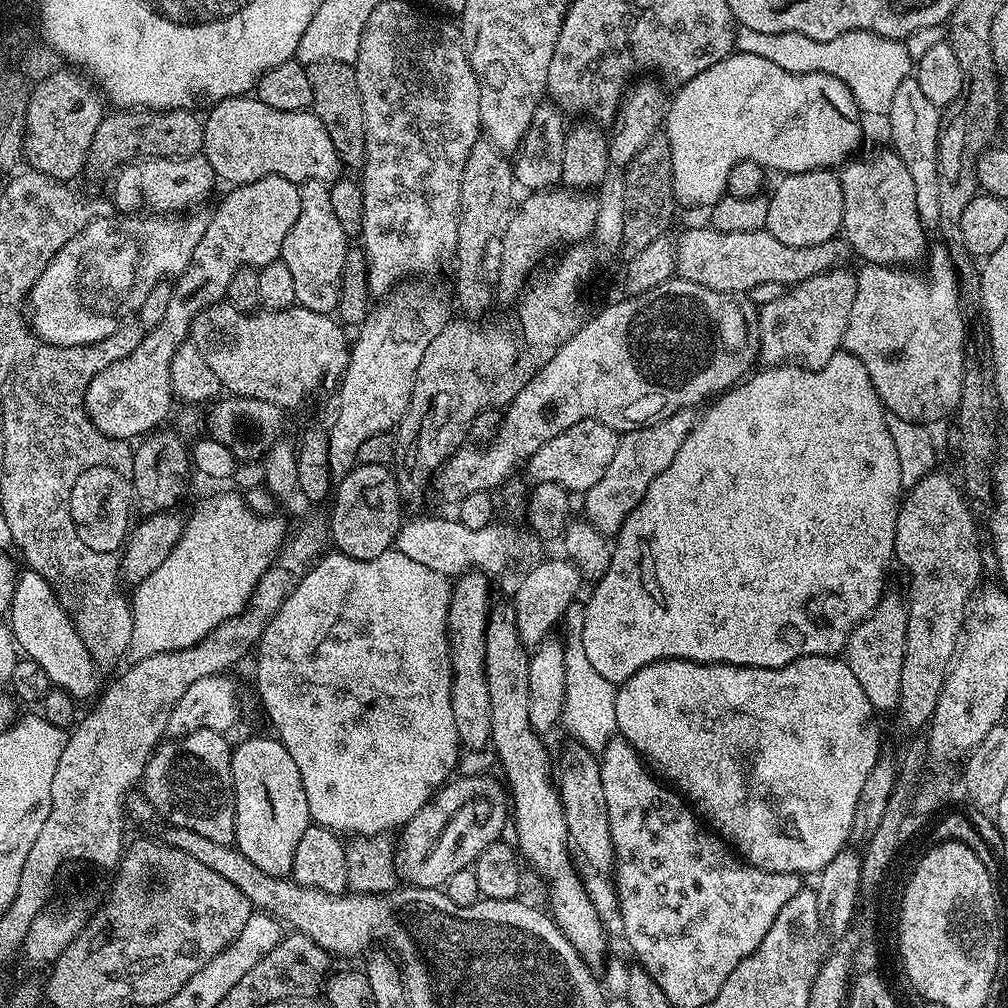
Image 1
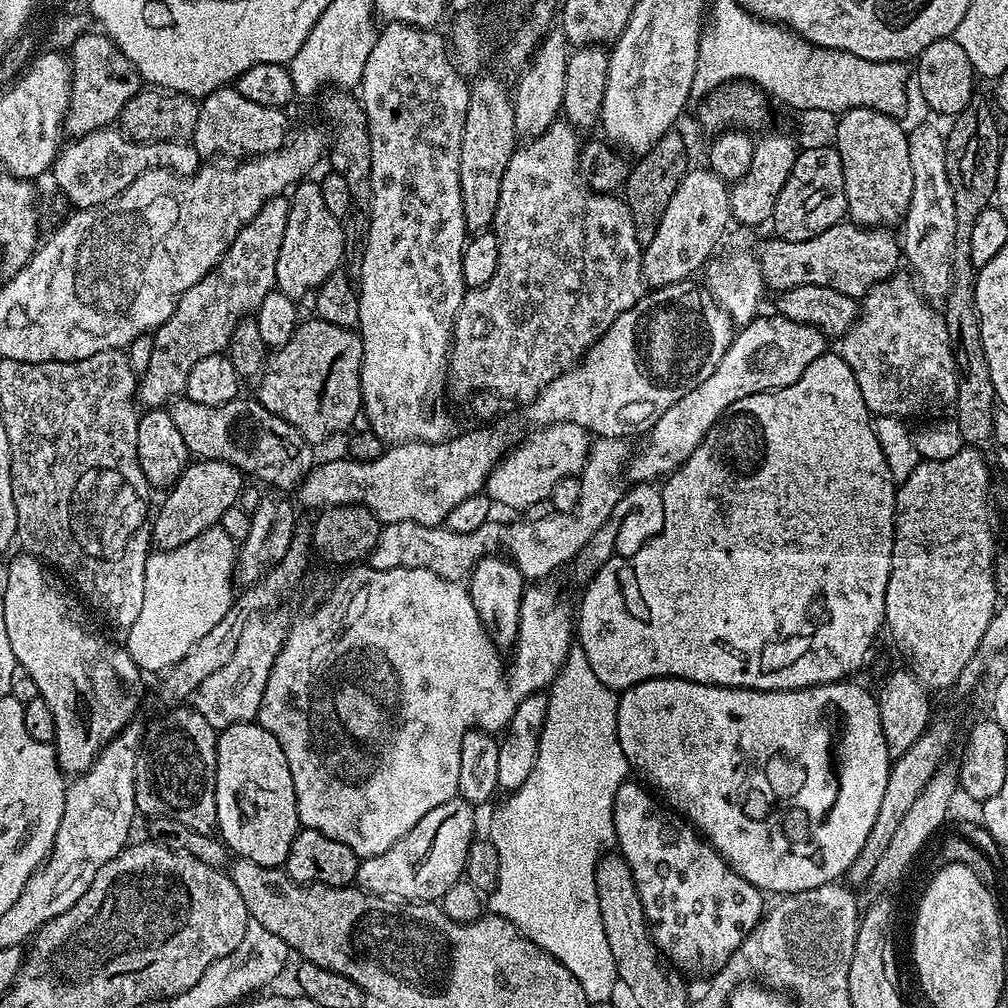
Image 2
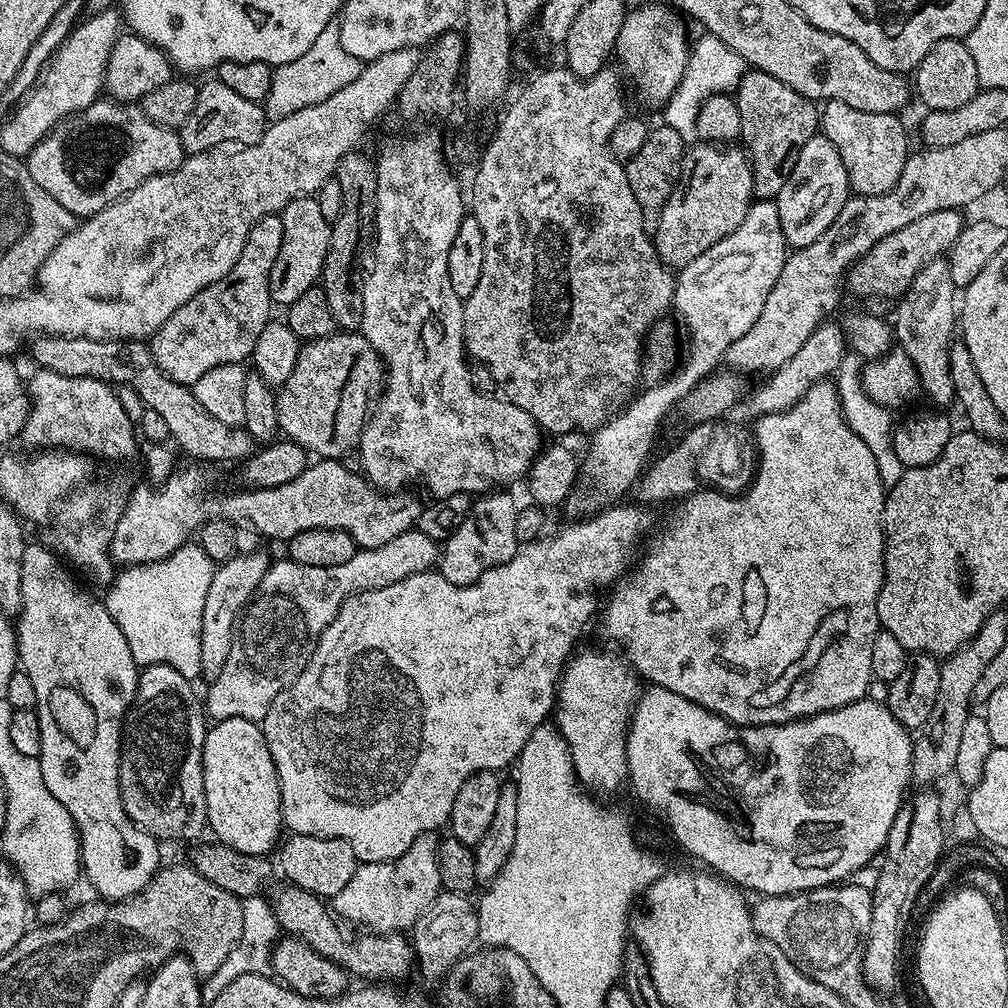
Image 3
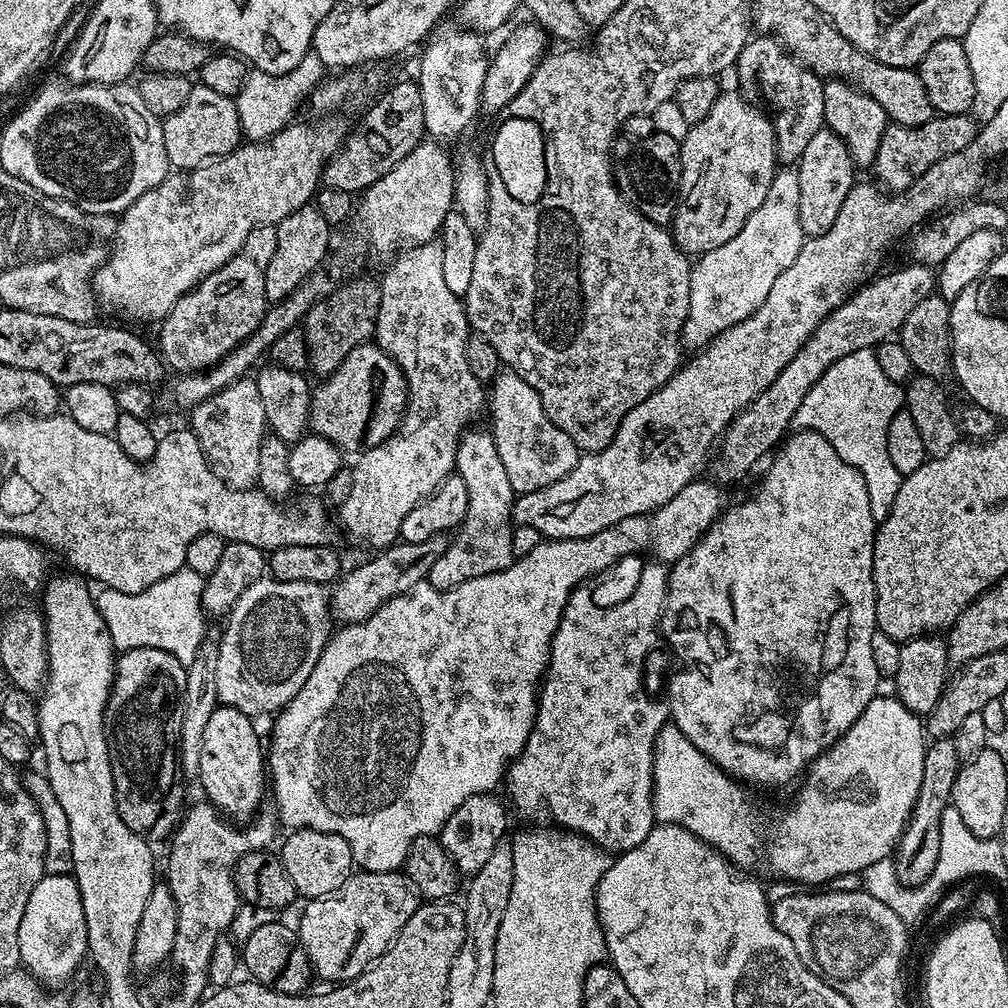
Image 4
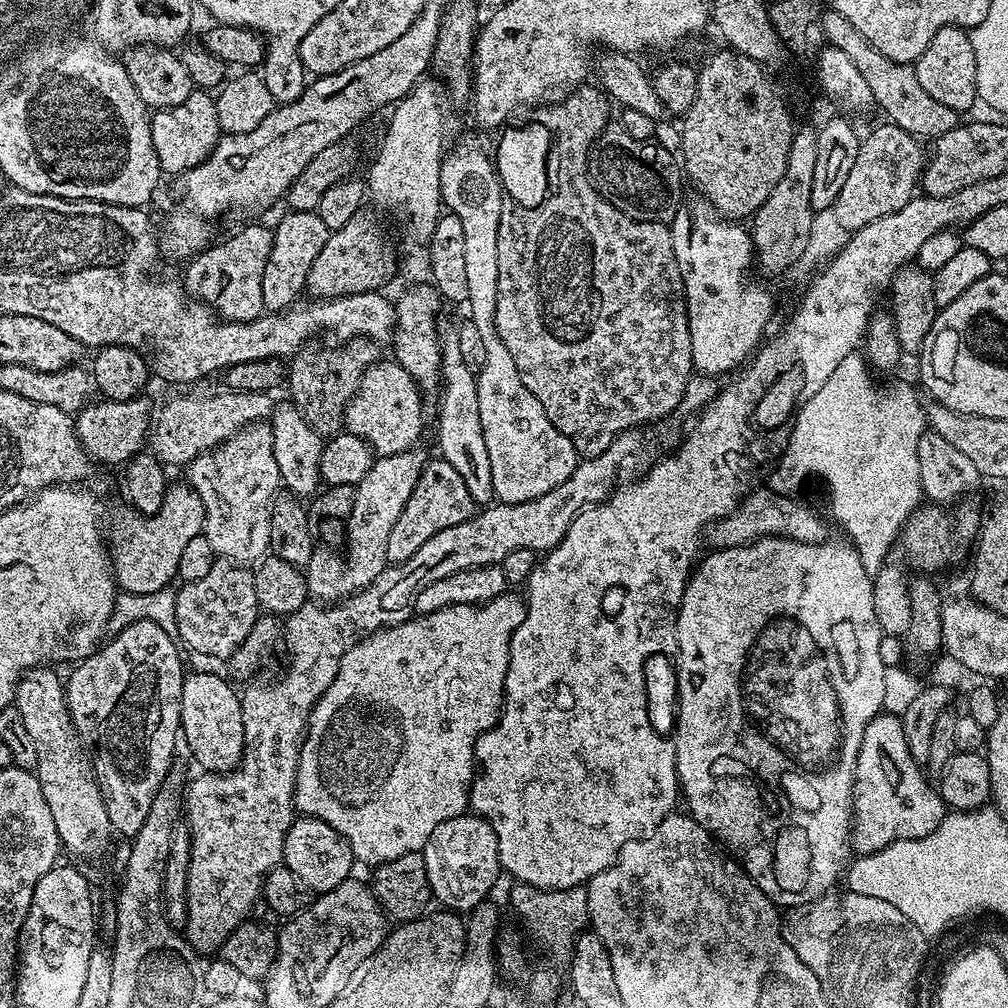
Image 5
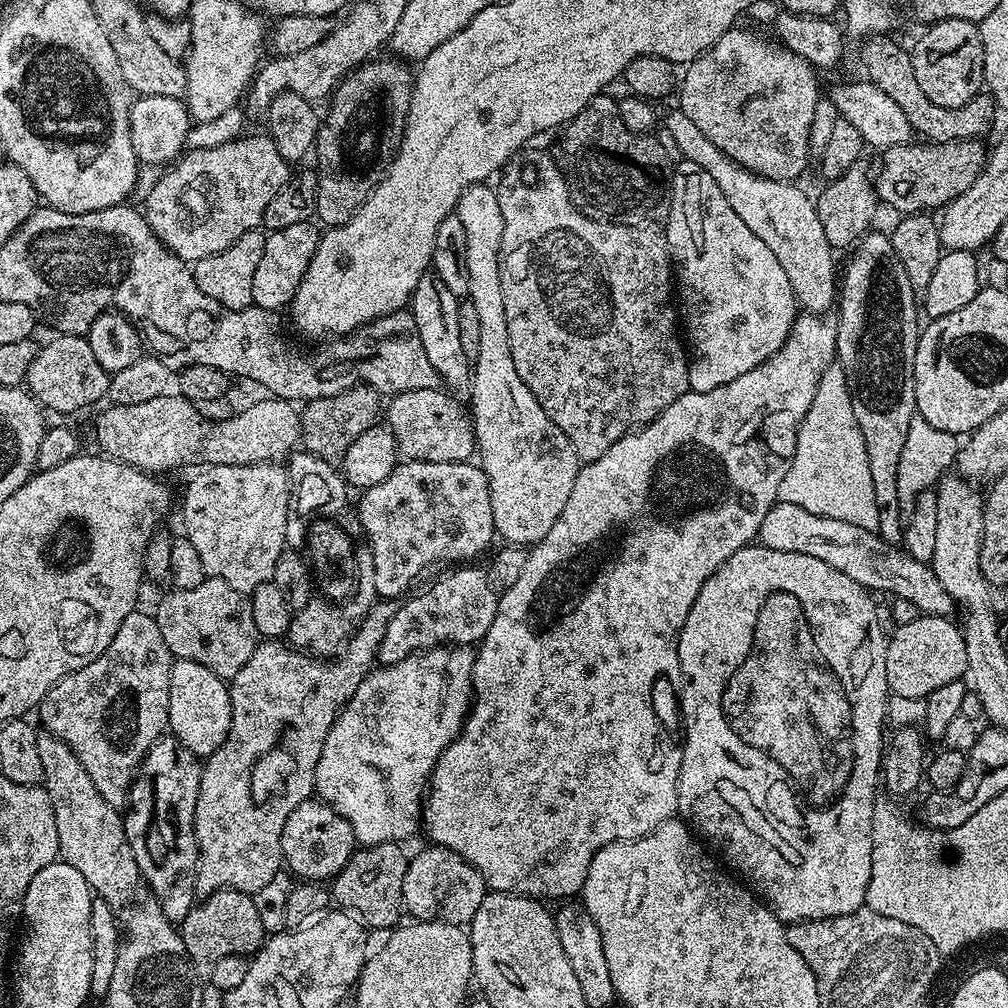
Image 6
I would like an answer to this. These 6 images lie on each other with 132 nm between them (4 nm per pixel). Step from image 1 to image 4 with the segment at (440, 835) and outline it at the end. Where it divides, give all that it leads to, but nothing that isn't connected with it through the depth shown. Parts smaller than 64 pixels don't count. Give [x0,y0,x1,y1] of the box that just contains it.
[298,871,422,982]

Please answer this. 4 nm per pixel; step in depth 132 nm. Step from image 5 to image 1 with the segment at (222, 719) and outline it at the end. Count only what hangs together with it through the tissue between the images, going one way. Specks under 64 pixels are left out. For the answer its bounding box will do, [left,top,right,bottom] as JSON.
[232,736,313,877]

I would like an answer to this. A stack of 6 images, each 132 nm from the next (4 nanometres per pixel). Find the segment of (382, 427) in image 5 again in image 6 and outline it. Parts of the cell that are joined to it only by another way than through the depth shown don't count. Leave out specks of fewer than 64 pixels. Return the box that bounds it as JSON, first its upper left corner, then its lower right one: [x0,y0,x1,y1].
[386,388,477,462]

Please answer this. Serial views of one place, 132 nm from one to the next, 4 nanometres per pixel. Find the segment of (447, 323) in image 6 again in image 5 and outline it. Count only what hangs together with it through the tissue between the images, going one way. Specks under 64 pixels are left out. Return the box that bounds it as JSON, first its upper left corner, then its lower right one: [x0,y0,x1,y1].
[436,331,494,506]

